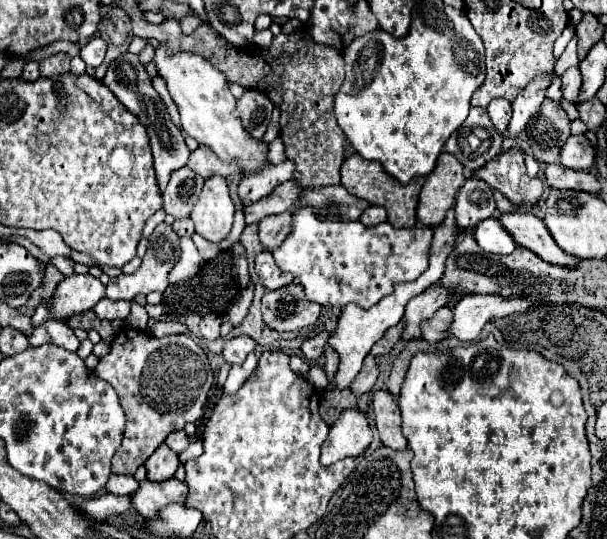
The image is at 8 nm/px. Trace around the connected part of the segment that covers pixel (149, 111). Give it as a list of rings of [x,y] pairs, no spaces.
[[[124,53],[118,59],[114,59],[110,63],[110,67],[108,67],[102,83],[114,93],[114,97],[118,97],[118,101],[130,113],[134,113],[142,121],[142,125],[146,125],[148,135],[150,135],[152,153],[154,153],[154,169],[156,169],[158,189],[160,189],[160,193],[164,193],[170,173],[176,171],[176,169],[180,169],[180,167],[184,167],[186,161],[188,161],[188,157],[190,157],[190,151],[188,151],[188,147],[184,143],[184,137],[182,137],[182,131],[176,129],[176,125],[170,121],[170,115],[168,115],[166,107],[164,107],[164,101],[154,91],[154,87],[150,83],[150,77],[148,77],[144,65],[140,63],[138,55]]]

